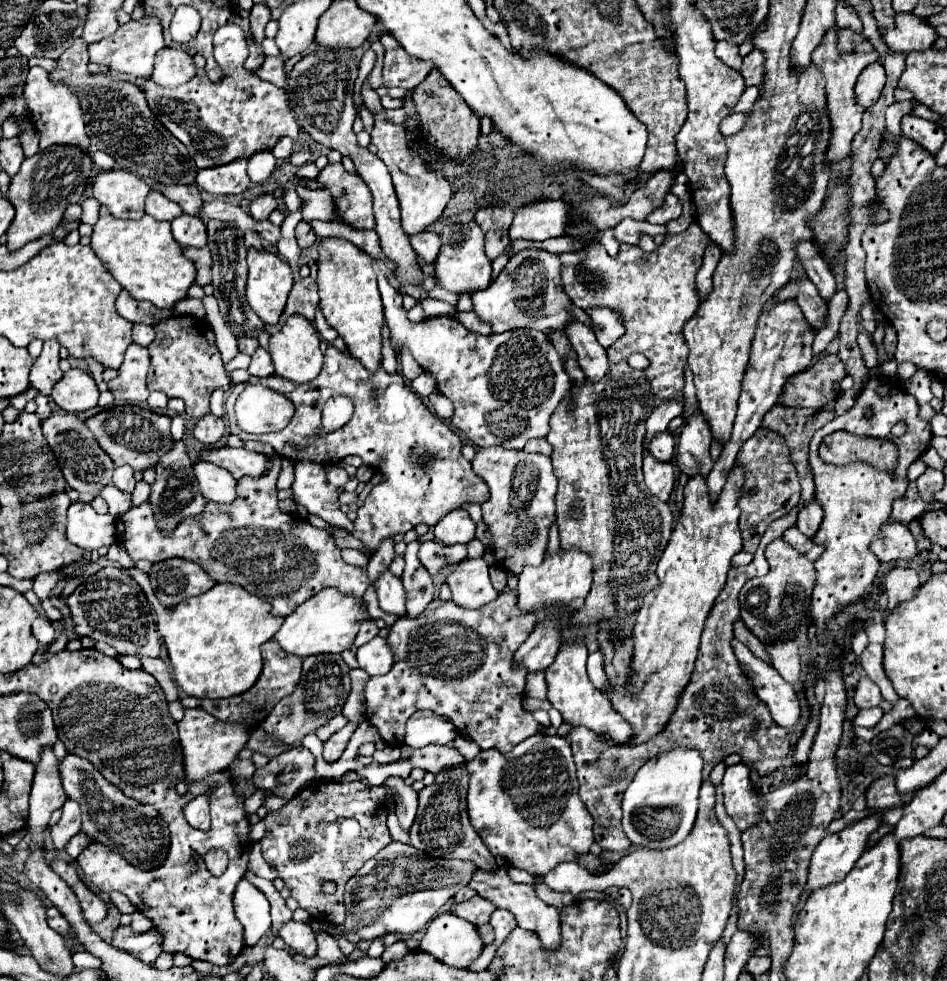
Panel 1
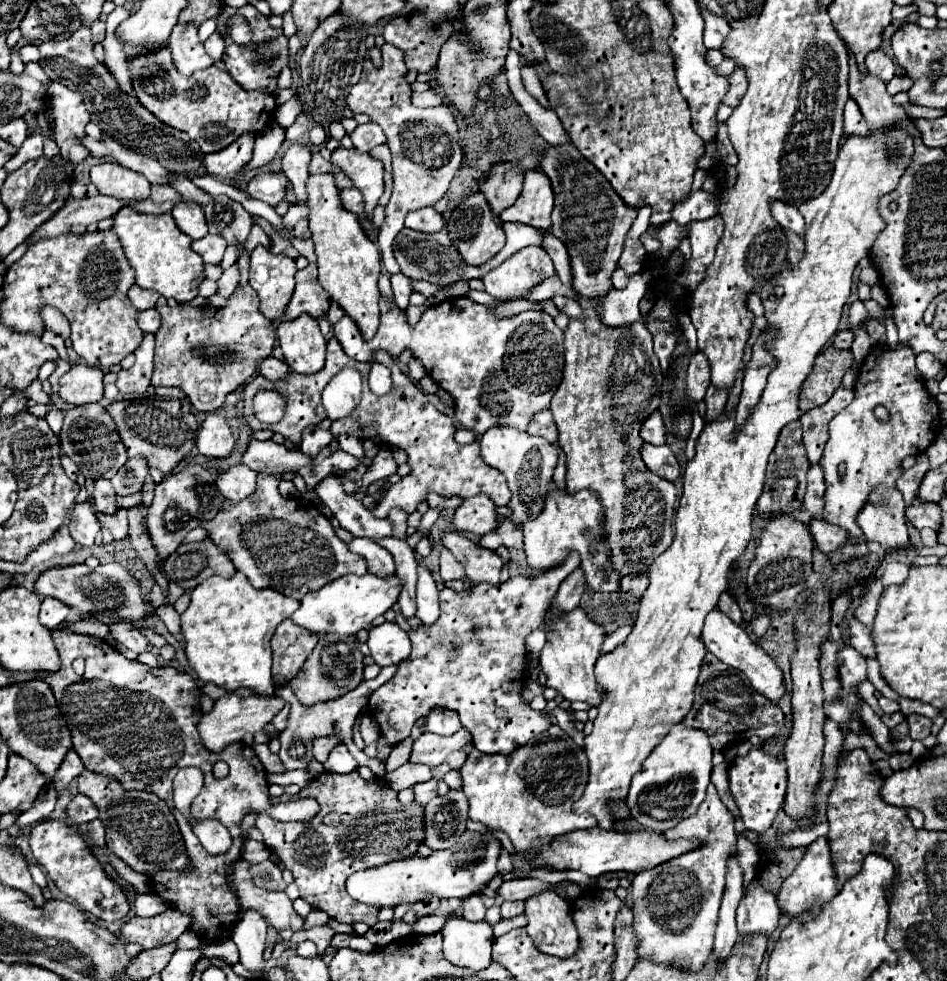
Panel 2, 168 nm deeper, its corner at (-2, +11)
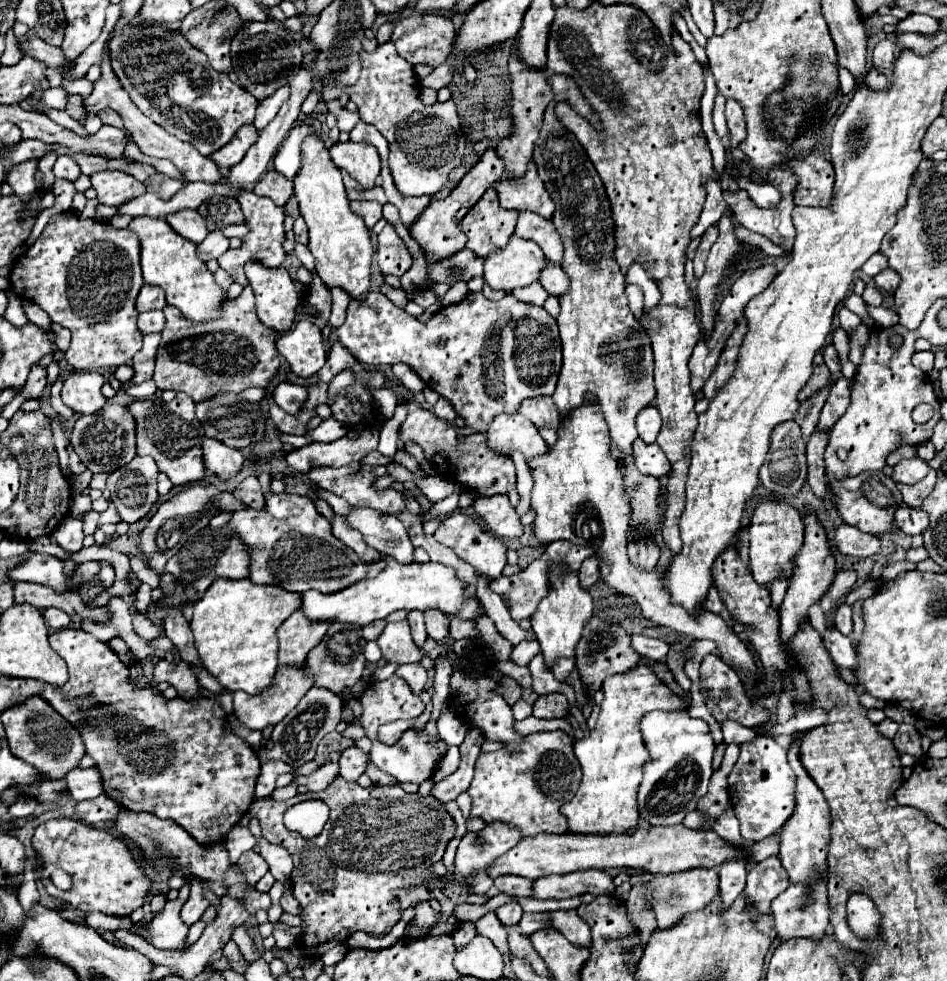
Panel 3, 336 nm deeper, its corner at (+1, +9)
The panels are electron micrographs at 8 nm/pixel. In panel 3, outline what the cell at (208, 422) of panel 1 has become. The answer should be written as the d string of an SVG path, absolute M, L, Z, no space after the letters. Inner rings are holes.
M204 439L202 449L204 449L206 469L210 473L214 473L222 481L234 477L242 469L242 465L246 461L242 451L230 449L230 447L226 447L224 443L220 443L216 439Z

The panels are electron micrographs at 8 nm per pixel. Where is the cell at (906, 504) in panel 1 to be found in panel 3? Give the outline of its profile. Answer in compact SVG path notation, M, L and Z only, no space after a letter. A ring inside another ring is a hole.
M914 457L914 459L902 459L900 463L894 465L892 479L894 479L896 483L914 485L914 483L918 483L928 471L930 471L928 463L922 461L920 457Z

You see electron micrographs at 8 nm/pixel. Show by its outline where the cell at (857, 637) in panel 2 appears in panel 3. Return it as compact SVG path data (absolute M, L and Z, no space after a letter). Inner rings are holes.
M840 603L836 607L836 613L834 613L834 625L838 631L842 631L844 635L850 635L852 633L852 609L848 603Z

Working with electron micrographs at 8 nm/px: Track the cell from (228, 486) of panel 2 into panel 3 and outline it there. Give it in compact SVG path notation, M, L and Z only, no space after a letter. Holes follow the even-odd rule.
M256 477L244 479L242 485L238 485L238 489L234 491L234 497L252 509L262 509L262 505L266 505L264 495L262 495L262 487L260 487Z

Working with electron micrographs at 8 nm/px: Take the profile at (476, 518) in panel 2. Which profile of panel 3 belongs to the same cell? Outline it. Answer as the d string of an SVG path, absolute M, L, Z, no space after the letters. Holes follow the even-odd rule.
M506 495L478 497L472 507L486 521L488 531L494 533L496 537L514 539L524 533L518 513L514 511L514 507L510 507L510 501Z

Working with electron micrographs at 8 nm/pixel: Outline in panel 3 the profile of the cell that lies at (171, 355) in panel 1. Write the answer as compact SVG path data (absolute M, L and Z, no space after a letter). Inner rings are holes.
M250 285L224 305L224 315L206 323L192 323L178 309L166 307L166 327L158 347L154 383L158 389L184 391L194 403L214 397L216 393L240 393L248 387L268 387L282 365L276 345L276 333L256 317L254 293Z

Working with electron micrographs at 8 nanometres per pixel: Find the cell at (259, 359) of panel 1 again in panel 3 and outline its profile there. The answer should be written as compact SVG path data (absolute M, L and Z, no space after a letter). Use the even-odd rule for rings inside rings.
M290 381L278 383L276 391L274 391L274 401L290 415L298 415L298 407L302 407L302 403L306 401L306 387L302 385L294 385Z

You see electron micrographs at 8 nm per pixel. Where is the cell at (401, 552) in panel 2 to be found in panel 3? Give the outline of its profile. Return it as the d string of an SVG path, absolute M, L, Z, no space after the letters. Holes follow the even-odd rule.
M410 611L408 613L408 621L410 621L410 629L412 629L412 639L416 643L416 647L422 649L424 641L426 641L426 627L424 627L424 617L420 611Z

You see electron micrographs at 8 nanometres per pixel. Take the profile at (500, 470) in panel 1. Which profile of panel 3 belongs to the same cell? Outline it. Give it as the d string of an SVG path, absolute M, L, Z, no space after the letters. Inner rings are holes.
M520 413L494 417L490 429L486 431L486 437L488 445L502 455L508 455L512 449L518 449L524 453L526 459L530 459L536 455L544 455L548 449L534 423L530 423L530 419Z

